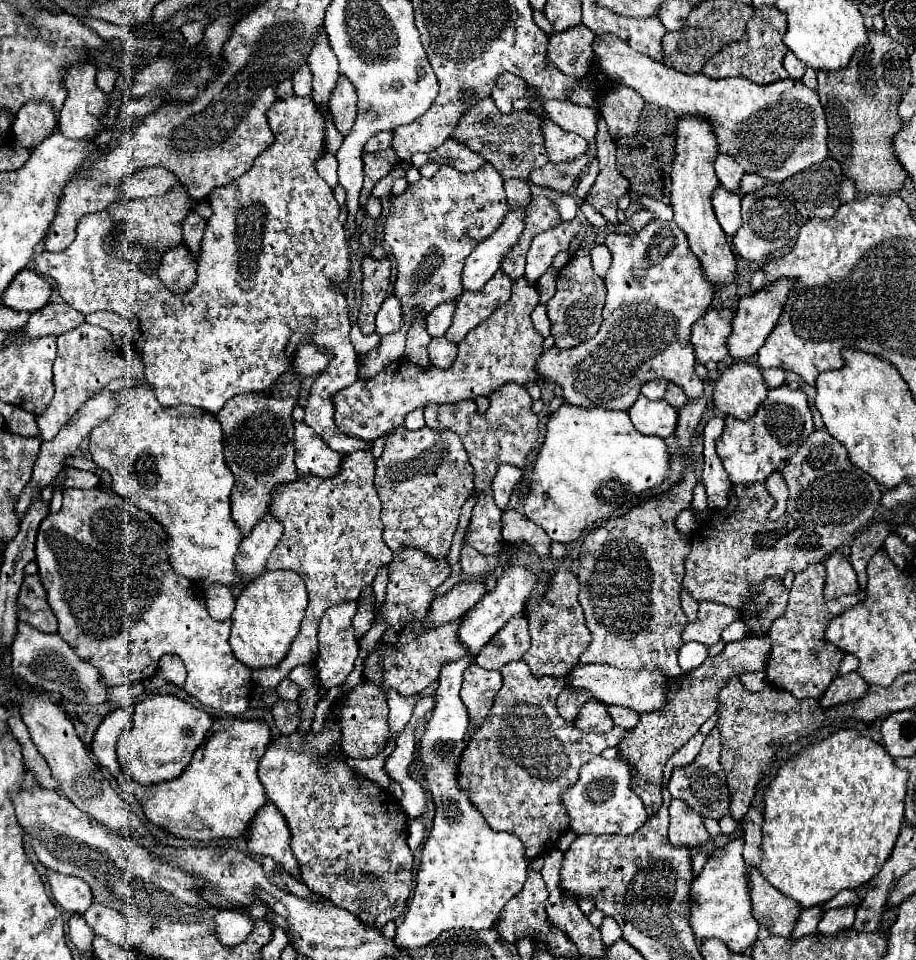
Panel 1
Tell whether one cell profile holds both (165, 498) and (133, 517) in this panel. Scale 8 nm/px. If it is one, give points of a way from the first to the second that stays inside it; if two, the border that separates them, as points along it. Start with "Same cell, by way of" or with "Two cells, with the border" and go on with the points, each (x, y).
Two cells, with the border (117, 494), (121, 495), (125, 500), (130, 500), (141, 510), (145, 510), (155, 520), (164, 525), (170, 538), (168, 543), (168, 560)

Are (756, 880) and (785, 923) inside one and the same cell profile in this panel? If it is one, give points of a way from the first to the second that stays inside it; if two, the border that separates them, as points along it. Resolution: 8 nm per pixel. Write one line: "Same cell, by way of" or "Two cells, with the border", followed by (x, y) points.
Same cell, by way of (767, 902)

